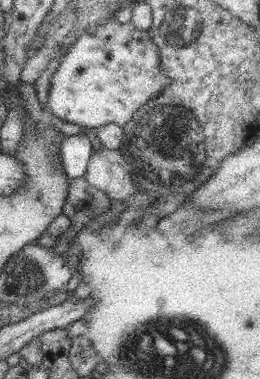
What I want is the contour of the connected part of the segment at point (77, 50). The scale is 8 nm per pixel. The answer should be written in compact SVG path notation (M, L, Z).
M110 17L79 34L61 56L50 78L46 109L64 122L83 128L95 130L110 123L122 127L136 108L168 88L168 77L160 73L158 66L157 47L147 31Z

